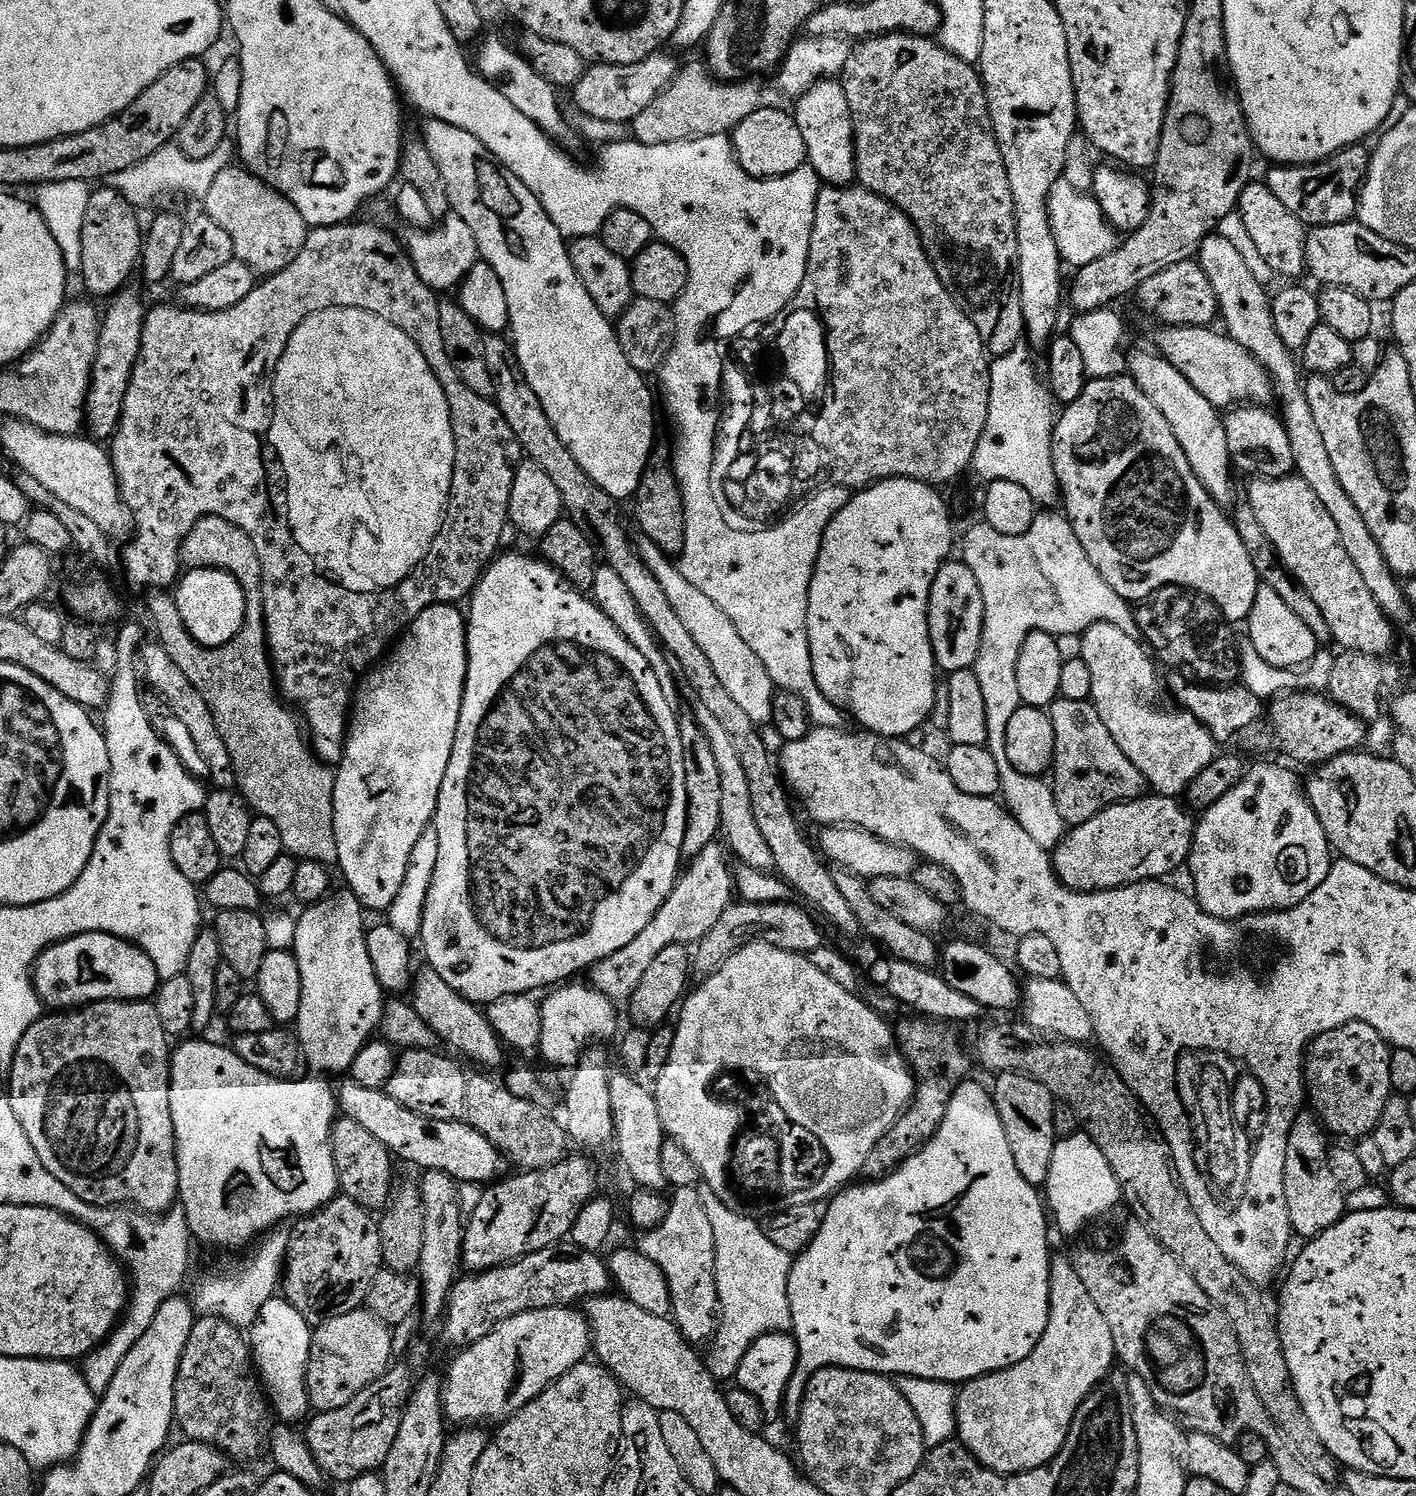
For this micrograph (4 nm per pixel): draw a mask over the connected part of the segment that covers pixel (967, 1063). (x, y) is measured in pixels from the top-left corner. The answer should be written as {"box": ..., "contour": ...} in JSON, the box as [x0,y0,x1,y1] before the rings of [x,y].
{"box":[863,1018,974,1182],"contour":[[[911,1018],[904,1020],[900,1025],[895,1025],[894,1040],[900,1050],[900,1055],[904,1057],[909,1068],[912,1069],[912,1077],[916,1079],[916,1095],[913,1096],[911,1104],[900,1119],[894,1122],[892,1129],[870,1150],[869,1156],[864,1163],[863,1179],[868,1182],[881,1180],[883,1176],[889,1176],[895,1172],[901,1164],[905,1164],[919,1148],[925,1144],[938,1130],[942,1118],[946,1116],[948,1103],[953,1094],[958,1090],[960,1084],[969,1079],[968,1076],[974,1069],[974,1060],[966,1049],[960,1045],[960,1040],[956,1037],[957,1029],[943,1022],[933,1022],[927,1018]]]}

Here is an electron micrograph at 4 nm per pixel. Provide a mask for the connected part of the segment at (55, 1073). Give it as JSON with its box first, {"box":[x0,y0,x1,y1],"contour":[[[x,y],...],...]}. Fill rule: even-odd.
{"box":[6,1000,180,1214],"contour":[[[102,1000],[99,1004],[90,1004],[79,1010],[68,1010],[63,1014],[44,1014],[26,1030],[18,1050],[10,1065],[12,1073],[8,1076],[6,1095],[10,1106],[14,1106],[14,1118],[22,1122],[22,1130],[26,1130],[26,1138],[30,1138],[30,1146],[34,1146],[34,1154],[42,1158],[42,1166],[73,1192],[78,1199],[99,1208],[127,1206],[149,1214],[171,1212],[177,1207],[180,1194],[178,1182],[178,1162],[176,1161],[176,1135],[174,1134],[174,1118],[170,1114],[170,1082],[172,1081],[172,1065],[170,1063],[170,1037],[162,1030],[162,1022],[158,1019],[158,1010],[152,1002],[133,1002],[130,1000]]]}

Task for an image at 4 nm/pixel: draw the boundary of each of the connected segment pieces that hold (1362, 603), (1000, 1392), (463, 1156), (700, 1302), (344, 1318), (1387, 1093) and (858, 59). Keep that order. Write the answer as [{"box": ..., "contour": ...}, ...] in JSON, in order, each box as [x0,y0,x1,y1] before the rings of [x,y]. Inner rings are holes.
[{"box":[1247,474,1394,657],"contour":[[[1295,474],[1283,476],[1281,480],[1256,478],[1249,484],[1252,485],[1248,488],[1247,507],[1252,509],[1254,518],[1258,518],[1258,526],[1266,530],[1266,538],[1270,538],[1276,548],[1281,564],[1304,587],[1306,594],[1314,598],[1318,610],[1322,610],[1332,640],[1340,643],[1348,654],[1387,657],[1394,625],[1378,602],[1374,602],[1374,594],[1366,590],[1362,574],[1358,574],[1354,562],[1350,562],[1350,554],[1346,554],[1338,538],[1334,521],[1326,514],[1322,502],[1318,502],[1314,490]]]},{"box":[955,1259,1117,1476],"contour":[[[1053,1259],[1050,1318],[1046,1322],[1046,1334],[1042,1334],[1038,1346],[1034,1346],[1034,1350],[1022,1358],[1022,1362],[977,1380],[969,1380],[959,1389],[955,1435],[979,1464],[1003,1476],[1017,1476],[1019,1472],[1046,1466],[1062,1450],[1070,1434],[1074,1414],[1082,1402],[1102,1381],[1108,1379],[1113,1371],[1112,1363],[1115,1365],[1117,1360],[1110,1325],[1106,1323],[1106,1318],[1102,1318],[1102,1310],[1094,1306],[1094,1298],[1090,1298],[1082,1278],[1078,1278],[1071,1259]]]},{"box":[338,1078,501,1186],"contour":[[[351,1078],[345,1079],[345,1084],[338,1088],[338,1108],[347,1119],[358,1122],[358,1126],[374,1134],[374,1138],[378,1138],[397,1161],[417,1164],[424,1172],[445,1172],[460,1184],[488,1186],[501,1179],[500,1151],[466,1122],[420,1116],[394,1102],[387,1091],[366,1090]]]},{"box":[638,1188,720,1346],"contour":[[[681,1188],[675,1195],[674,1222],[658,1226],[653,1232],[643,1233],[639,1237],[638,1247],[642,1254],[646,1254],[646,1258],[650,1258],[650,1262],[654,1262],[654,1266],[658,1266],[662,1270],[662,1274],[668,1280],[670,1298],[672,1299],[670,1316],[676,1327],[688,1339],[689,1344],[693,1346],[707,1345],[712,1337],[716,1335],[720,1310],[718,1286],[716,1285],[714,1226],[710,1226],[710,1217],[706,1214],[706,1206],[702,1202],[700,1192],[696,1188]]]},{"box":[307,1307,393,1412],"contour":[[[363,1307],[355,1308],[350,1314],[342,1314],[338,1318],[319,1323],[312,1335],[311,1360],[307,1368],[307,1390],[309,1395],[309,1407],[315,1412],[329,1412],[340,1410],[347,1403],[352,1402],[367,1386],[370,1386],[377,1378],[391,1367],[393,1331],[376,1317],[373,1312]]]},{"box":[1304,1022,1394,1142],"contour":[[[1354,1022],[1342,1026],[1338,1030],[1330,1030],[1313,1040],[1304,1061],[1304,1082],[1306,1096],[1316,1107],[1315,1115],[1322,1121],[1323,1127],[1333,1137],[1349,1136],[1349,1141],[1356,1142],[1368,1138],[1375,1133],[1378,1118],[1382,1118],[1382,1110],[1388,1099],[1394,1095],[1390,1086],[1390,1058],[1392,1052],[1388,1043],[1370,1026],[1362,1022]]]},{"box":[842,32,1026,358],"contour":[[[889,32],[887,36],[874,36],[865,39],[863,42],[857,43],[852,49],[850,58],[846,62],[842,73],[842,83],[846,90],[846,102],[850,102],[850,110],[852,111],[852,121],[854,122],[854,134],[856,135],[856,178],[859,187],[867,188],[868,191],[878,194],[882,199],[889,200],[900,212],[908,215],[909,220],[916,225],[916,230],[920,234],[920,240],[924,247],[928,250],[928,256],[932,259],[934,270],[938,274],[938,278],[942,282],[942,286],[946,286],[946,290],[950,294],[950,298],[954,298],[954,302],[966,314],[966,318],[970,318],[970,322],[974,322],[974,327],[977,328],[978,334],[982,334],[982,342],[984,349],[987,350],[989,357],[999,358],[1008,356],[1015,350],[1021,347],[1022,341],[1025,339],[1026,333],[1024,330],[1024,319],[1022,318],[1022,294],[1020,293],[1020,275],[1016,266],[1018,264],[1018,234],[1016,233],[1016,211],[1014,210],[1014,194],[1010,190],[1010,178],[1008,171],[1004,165],[1004,159],[1000,153],[1000,147],[996,141],[996,135],[992,129],[992,119],[990,118],[990,110],[988,109],[988,99],[984,93],[984,81],[981,80],[979,71],[973,65],[962,62],[954,54],[950,54],[944,49],[935,39],[926,36],[914,36],[907,32]]]}]

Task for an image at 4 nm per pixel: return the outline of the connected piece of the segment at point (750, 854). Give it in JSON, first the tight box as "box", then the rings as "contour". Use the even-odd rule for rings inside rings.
{"box":[698,711,774,873],"contour":[[[701,711],[698,716],[700,728],[708,739],[710,750],[714,752],[718,775],[722,782],[722,826],[720,836],[727,851],[733,857],[740,859],[739,863],[746,868],[753,868],[759,872],[771,873],[774,869],[774,856],[770,854],[770,846],[762,839],[758,826],[754,823],[754,810],[750,806],[750,786],[746,783],[746,774],[742,771],[742,762],[725,734],[723,727],[718,726],[714,714]],[[725,840],[725,841],[724,841]],[[728,843],[728,844],[727,844]],[[736,855],[736,856],[735,856]]]}

